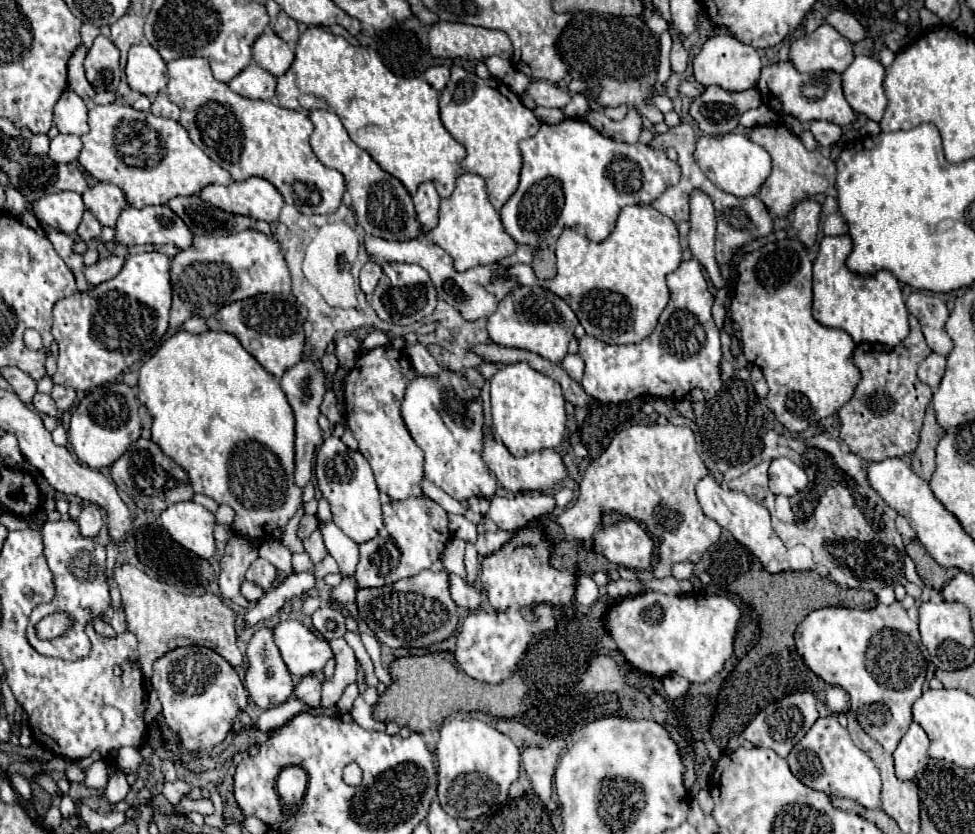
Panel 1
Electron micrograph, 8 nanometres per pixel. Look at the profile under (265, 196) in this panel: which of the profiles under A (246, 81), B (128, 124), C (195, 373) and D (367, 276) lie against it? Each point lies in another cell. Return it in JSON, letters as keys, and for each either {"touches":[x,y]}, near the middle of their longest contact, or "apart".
{"A":"apart","B":{"touches":[214,183]},"C":"apart","D":"apart"}

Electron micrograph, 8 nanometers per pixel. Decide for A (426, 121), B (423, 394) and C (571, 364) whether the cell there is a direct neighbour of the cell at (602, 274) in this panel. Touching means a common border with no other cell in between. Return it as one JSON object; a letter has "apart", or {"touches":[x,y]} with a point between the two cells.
{"A":"apart","B":"apart","C":"apart"}

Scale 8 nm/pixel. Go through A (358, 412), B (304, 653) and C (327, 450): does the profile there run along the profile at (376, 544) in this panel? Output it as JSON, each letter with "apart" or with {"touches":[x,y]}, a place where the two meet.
{"A":{"touches":[407,497]},"B":"apart","C":{"touches":[380,530]}}

